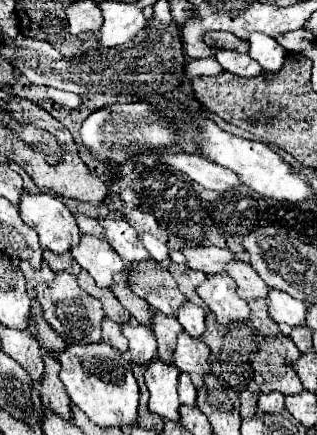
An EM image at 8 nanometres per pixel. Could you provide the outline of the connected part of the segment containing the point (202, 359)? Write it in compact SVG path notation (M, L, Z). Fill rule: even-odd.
M182 332L178 336L178 346L174 350L174 364L180 368L180 372L188 372L192 378L192 384L200 390L204 386L204 378L210 372L208 364L210 348L198 340Z

